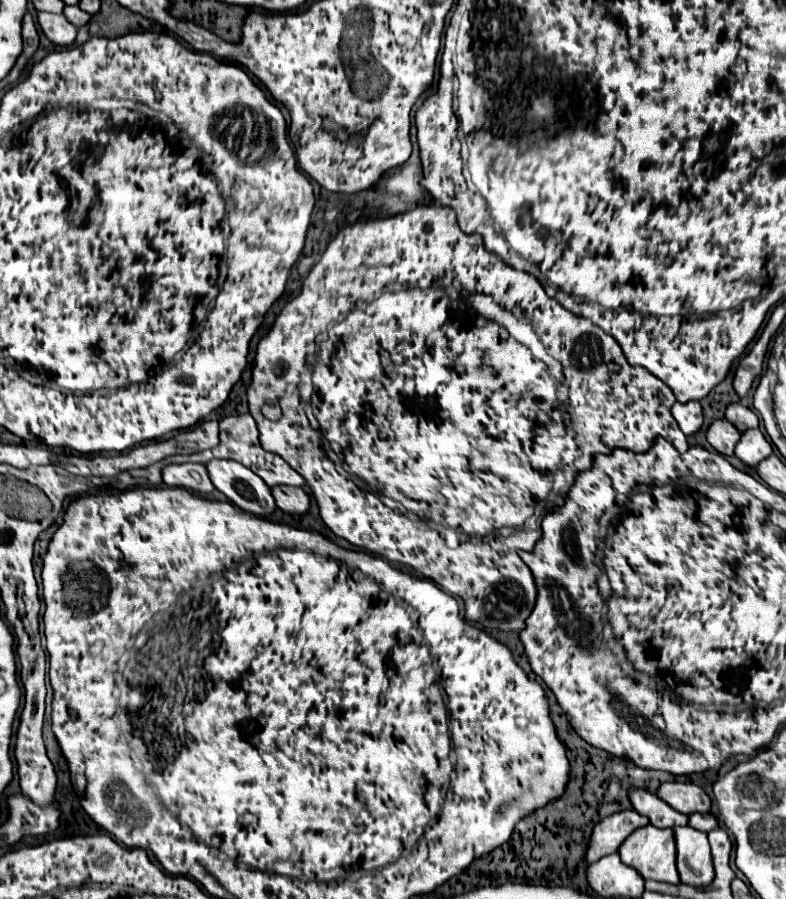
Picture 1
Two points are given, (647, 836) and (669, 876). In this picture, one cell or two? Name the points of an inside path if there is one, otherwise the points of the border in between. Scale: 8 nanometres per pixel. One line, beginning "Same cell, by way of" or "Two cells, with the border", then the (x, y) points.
Same cell, by way of (663, 855)

